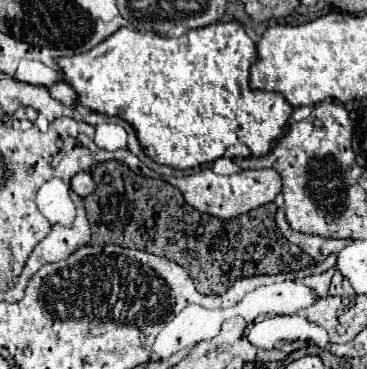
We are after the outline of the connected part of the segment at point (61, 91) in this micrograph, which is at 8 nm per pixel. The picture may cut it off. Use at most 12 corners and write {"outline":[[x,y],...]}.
{"outline":[[67,82],[49,86],[53,98],[69,108],[79,104],[77,92]]}

